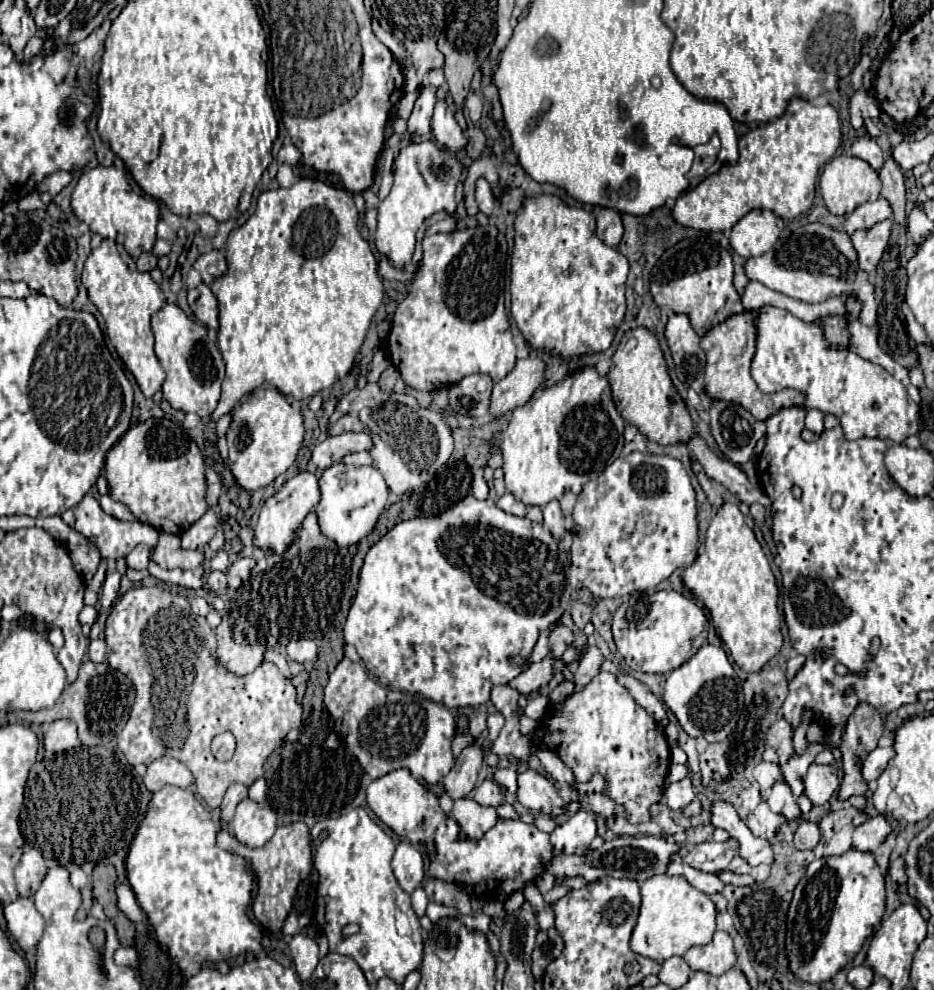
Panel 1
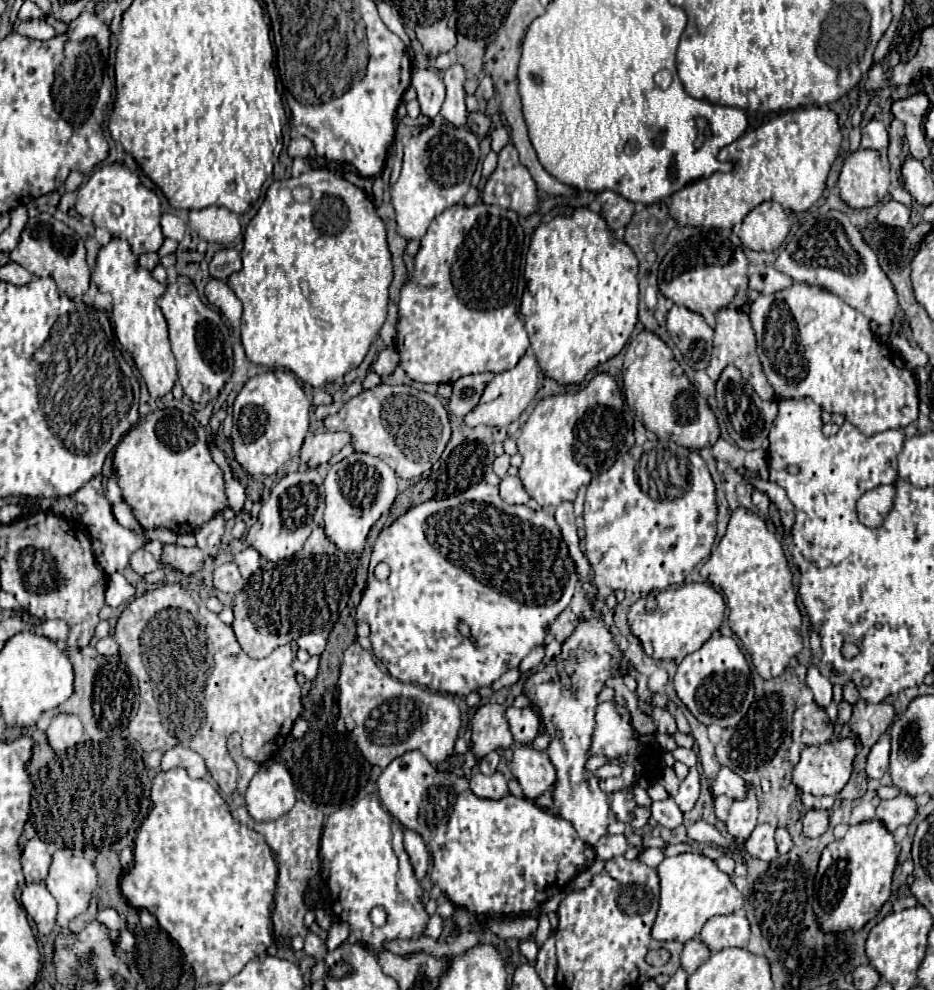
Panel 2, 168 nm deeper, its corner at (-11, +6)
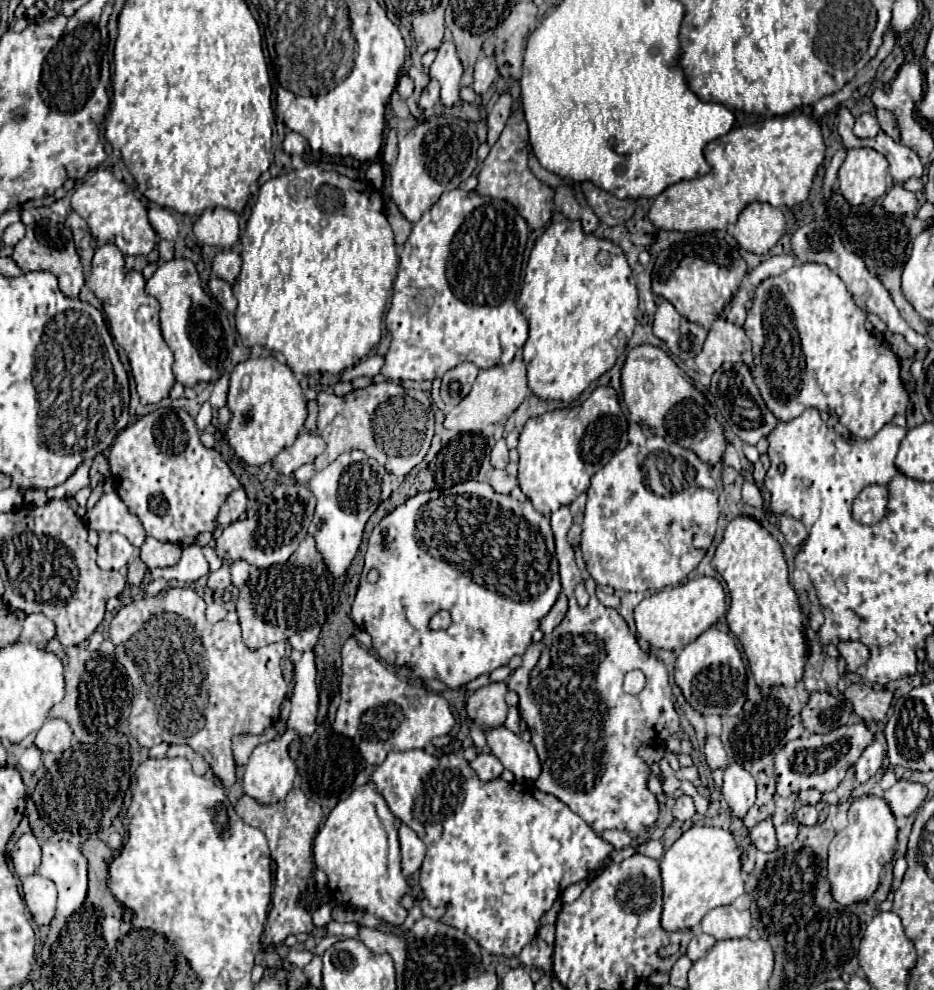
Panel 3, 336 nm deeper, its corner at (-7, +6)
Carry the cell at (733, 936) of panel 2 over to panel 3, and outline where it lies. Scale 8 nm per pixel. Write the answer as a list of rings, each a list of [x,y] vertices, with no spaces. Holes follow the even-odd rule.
[[[726,905],[726,909],[716,907],[716,909],[708,911],[700,923],[700,929],[718,941],[746,937],[750,927],[752,927],[750,911],[748,909],[738,911],[738,909],[734,909],[734,905]]]

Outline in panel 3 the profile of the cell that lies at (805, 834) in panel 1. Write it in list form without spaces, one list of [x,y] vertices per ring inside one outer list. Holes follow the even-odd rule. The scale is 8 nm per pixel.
[[[800,805],[796,809],[796,819],[800,825],[814,825],[818,821],[818,811],[814,805]]]

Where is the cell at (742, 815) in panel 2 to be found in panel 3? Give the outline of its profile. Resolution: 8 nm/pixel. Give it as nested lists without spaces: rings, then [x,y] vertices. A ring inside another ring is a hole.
[[[730,761],[728,767],[724,769],[722,797],[728,801],[730,811],[738,819],[742,819],[756,801],[756,783],[754,783],[754,779],[736,761]]]

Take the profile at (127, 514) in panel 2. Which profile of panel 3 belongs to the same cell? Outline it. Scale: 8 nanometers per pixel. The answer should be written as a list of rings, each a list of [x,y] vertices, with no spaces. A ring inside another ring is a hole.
[[[114,491],[102,495],[94,509],[86,513],[86,523],[96,531],[114,531],[124,535],[136,549],[140,549],[146,537],[142,523],[124,507],[122,499]]]

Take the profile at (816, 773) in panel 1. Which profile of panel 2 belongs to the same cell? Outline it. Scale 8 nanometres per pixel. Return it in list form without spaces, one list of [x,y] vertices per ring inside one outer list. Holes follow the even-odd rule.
[[[850,737],[830,741],[830,743],[824,743],[824,745],[804,747],[802,755],[800,755],[800,763],[792,771],[792,781],[798,785],[800,791],[812,793],[816,797],[824,797],[824,795],[836,797],[842,791],[842,787],[848,783],[848,779],[850,779],[852,761],[854,761],[856,753],[858,753],[856,741],[850,739]]]

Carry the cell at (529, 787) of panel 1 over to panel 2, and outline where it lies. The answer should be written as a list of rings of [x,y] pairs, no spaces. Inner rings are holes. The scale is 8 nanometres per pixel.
[[[520,747],[514,751],[514,761],[510,771],[524,789],[526,799],[536,799],[542,793],[550,791],[556,783],[556,769],[548,759],[546,751],[536,751],[530,747]]]

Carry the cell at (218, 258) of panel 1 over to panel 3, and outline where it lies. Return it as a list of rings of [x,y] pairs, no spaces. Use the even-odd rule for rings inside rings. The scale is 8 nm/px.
[[[220,251],[214,257],[214,263],[212,263],[212,275],[228,281],[230,285],[234,285],[236,279],[238,279],[238,273],[240,273],[240,265],[242,265],[242,259],[240,259],[238,253]]]

